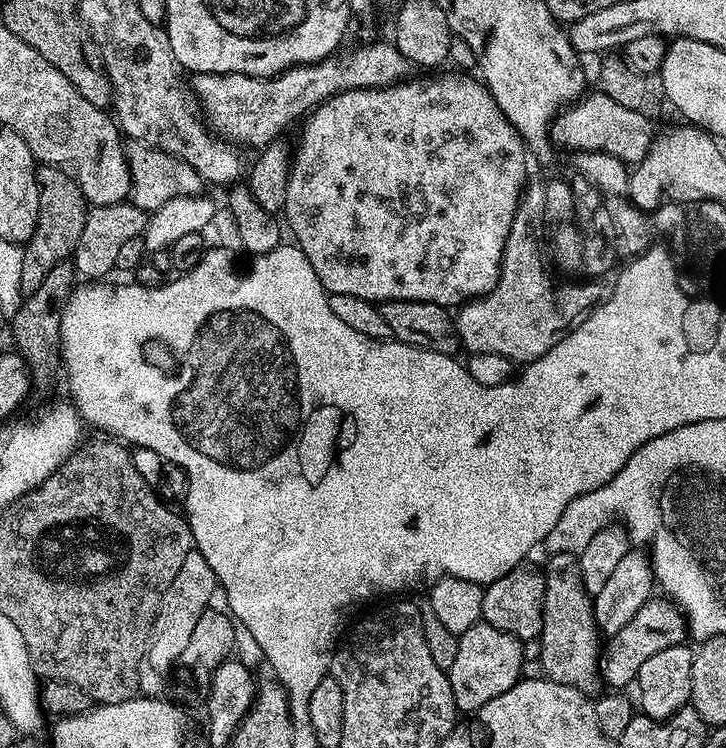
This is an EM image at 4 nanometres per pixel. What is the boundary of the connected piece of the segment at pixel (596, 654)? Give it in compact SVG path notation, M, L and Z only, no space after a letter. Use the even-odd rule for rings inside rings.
M553 552L547 557L548 565L543 565L544 597L542 598L542 631L538 637L540 651L538 657L546 668L547 679L574 686L585 696L592 698L601 691L600 658L602 655L602 633L596 627L596 613L593 597L588 595L582 582L579 559L571 552Z

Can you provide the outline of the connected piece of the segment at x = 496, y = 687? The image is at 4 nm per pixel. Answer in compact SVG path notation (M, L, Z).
M486 623L470 626L470 630L459 633L458 655L454 666L450 666L448 681L454 694L457 713L479 713L490 698L498 698L498 694L506 694L510 686L514 686L522 678L520 671L526 659L525 645L510 634L498 630Z

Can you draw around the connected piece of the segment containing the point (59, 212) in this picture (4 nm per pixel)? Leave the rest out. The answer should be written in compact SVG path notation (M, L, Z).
M56 174L60 176L39 177L40 182L40 205L38 206L38 226L34 230L32 237L28 239L27 244L23 245L24 253L22 254L22 294L29 296L42 286L42 281L58 262L69 259L78 246L78 238L82 238L82 226L86 226L86 218L90 211L90 205L82 190L78 187L75 179L68 174Z

